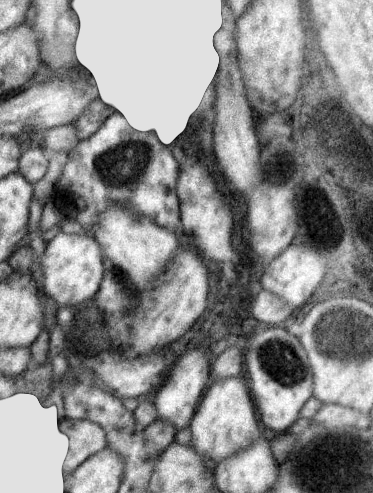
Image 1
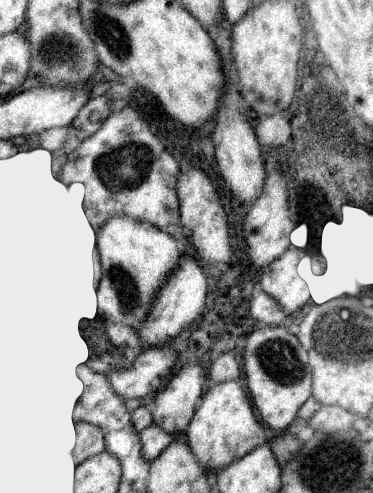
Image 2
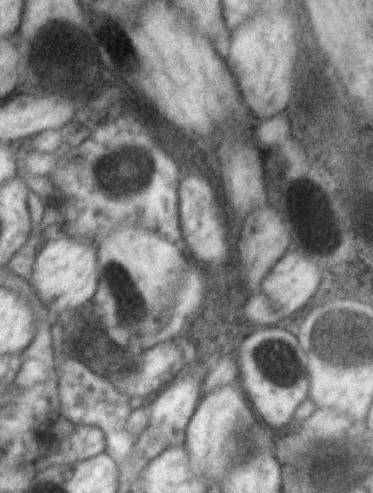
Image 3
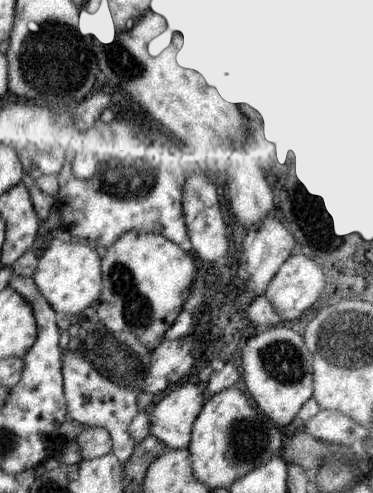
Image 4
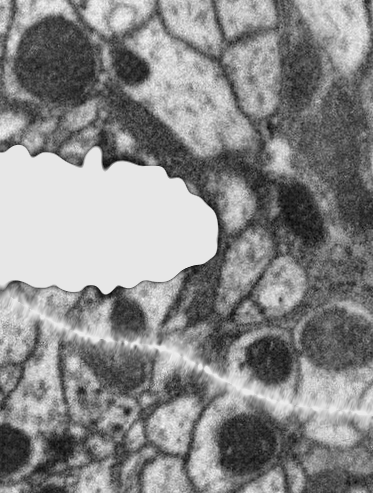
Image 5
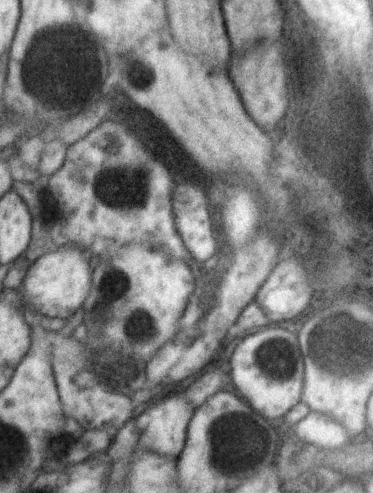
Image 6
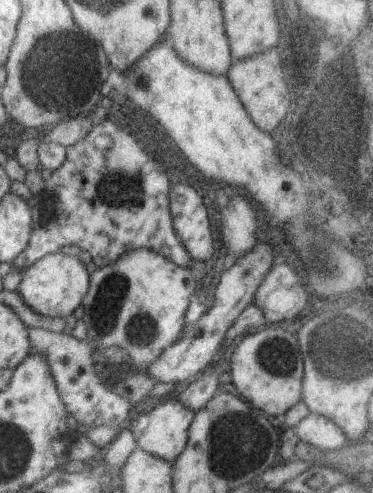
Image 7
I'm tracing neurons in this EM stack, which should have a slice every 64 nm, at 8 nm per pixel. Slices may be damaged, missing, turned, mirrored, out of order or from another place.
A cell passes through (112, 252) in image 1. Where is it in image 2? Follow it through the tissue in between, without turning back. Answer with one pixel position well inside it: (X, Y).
(135, 257)

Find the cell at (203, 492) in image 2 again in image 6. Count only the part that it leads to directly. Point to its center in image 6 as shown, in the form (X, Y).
(153, 484)

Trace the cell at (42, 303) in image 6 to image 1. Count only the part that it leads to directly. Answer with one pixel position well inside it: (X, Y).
(72, 270)

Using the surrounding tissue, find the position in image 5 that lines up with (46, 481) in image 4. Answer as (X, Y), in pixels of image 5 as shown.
(47, 483)

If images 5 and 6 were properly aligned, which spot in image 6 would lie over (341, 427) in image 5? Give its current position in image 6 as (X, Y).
(334, 426)

